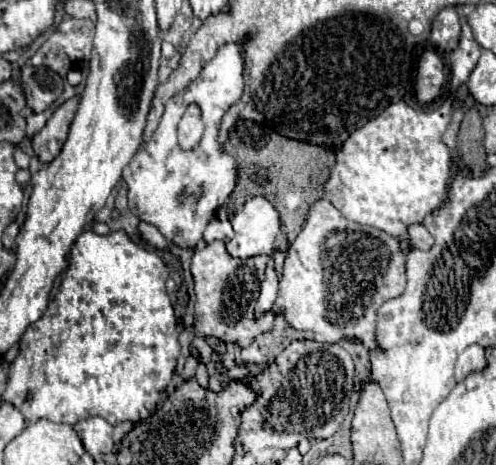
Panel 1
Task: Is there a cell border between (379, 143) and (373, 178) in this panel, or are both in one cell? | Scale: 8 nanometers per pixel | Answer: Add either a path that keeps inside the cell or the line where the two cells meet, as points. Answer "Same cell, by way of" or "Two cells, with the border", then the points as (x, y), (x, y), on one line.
Same cell, by way of (372, 167)

